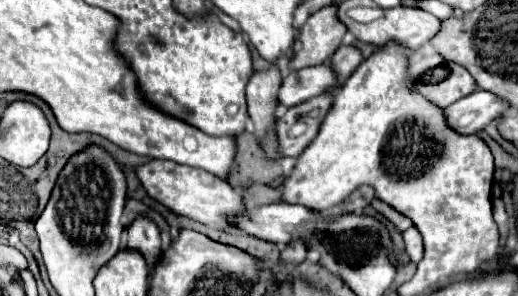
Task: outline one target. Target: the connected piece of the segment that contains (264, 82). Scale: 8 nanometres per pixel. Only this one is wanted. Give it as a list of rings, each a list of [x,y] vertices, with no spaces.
[[[276,64],[268,70],[254,72],[246,86],[246,102],[248,102],[248,116],[256,126],[256,136],[262,138],[268,124],[276,120],[276,94],[282,84],[282,72]]]

